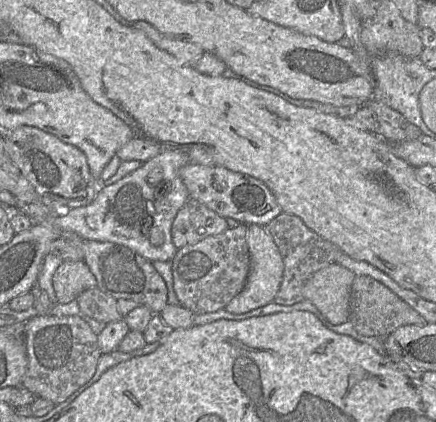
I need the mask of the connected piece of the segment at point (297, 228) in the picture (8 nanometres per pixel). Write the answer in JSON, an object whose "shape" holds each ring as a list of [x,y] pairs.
{"shape":[[[280,213],[265,228],[278,247],[284,264],[282,282],[273,302],[283,306],[299,303],[304,300],[303,288],[307,280],[320,269],[336,264],[343,252],[309,229],[299,217],[289,213]]]}

